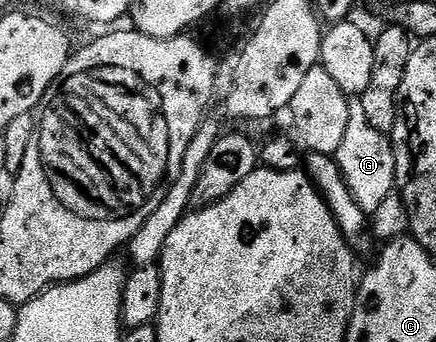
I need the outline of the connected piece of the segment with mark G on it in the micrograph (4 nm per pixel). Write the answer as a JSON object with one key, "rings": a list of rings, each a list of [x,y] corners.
{"rings":[[[361,97],[350,98],[347,134],[344,135],[334,158],[357,205],[366,214],[373,215],[388,194],[395,190],[395,155],[393,142],[368,123]]]}

